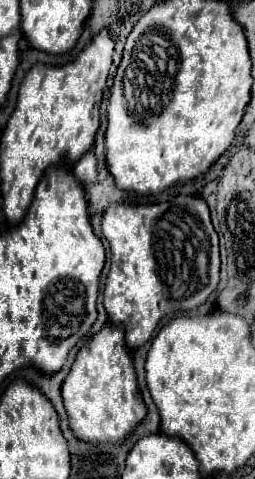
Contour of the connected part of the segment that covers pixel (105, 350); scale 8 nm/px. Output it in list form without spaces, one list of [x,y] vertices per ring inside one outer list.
[[[105,324],[85,348],[79,350],[73,368],[63,384],[63,402],[69,414],[69,428],[83,442],[123,442],[147,416],[147,406],[137,388],[131,352],[125,346],[125,330]]]

